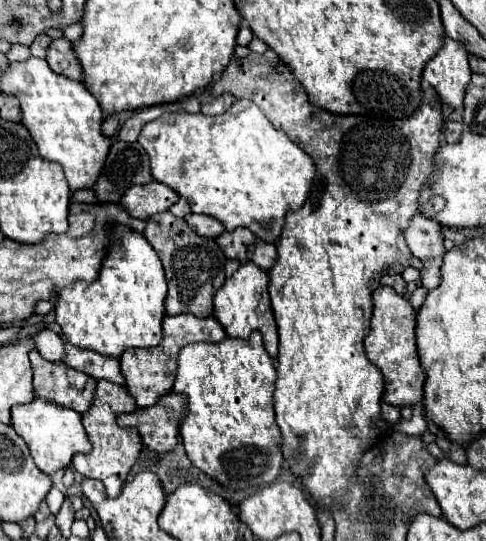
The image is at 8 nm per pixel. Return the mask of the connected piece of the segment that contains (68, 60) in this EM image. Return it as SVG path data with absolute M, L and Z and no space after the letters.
M66 38L54 40L48 48L48 56L46 56L50 68L56 74L62 74L66 78L74 78L74 80L84 80L84 70L74 54L72 42Z

